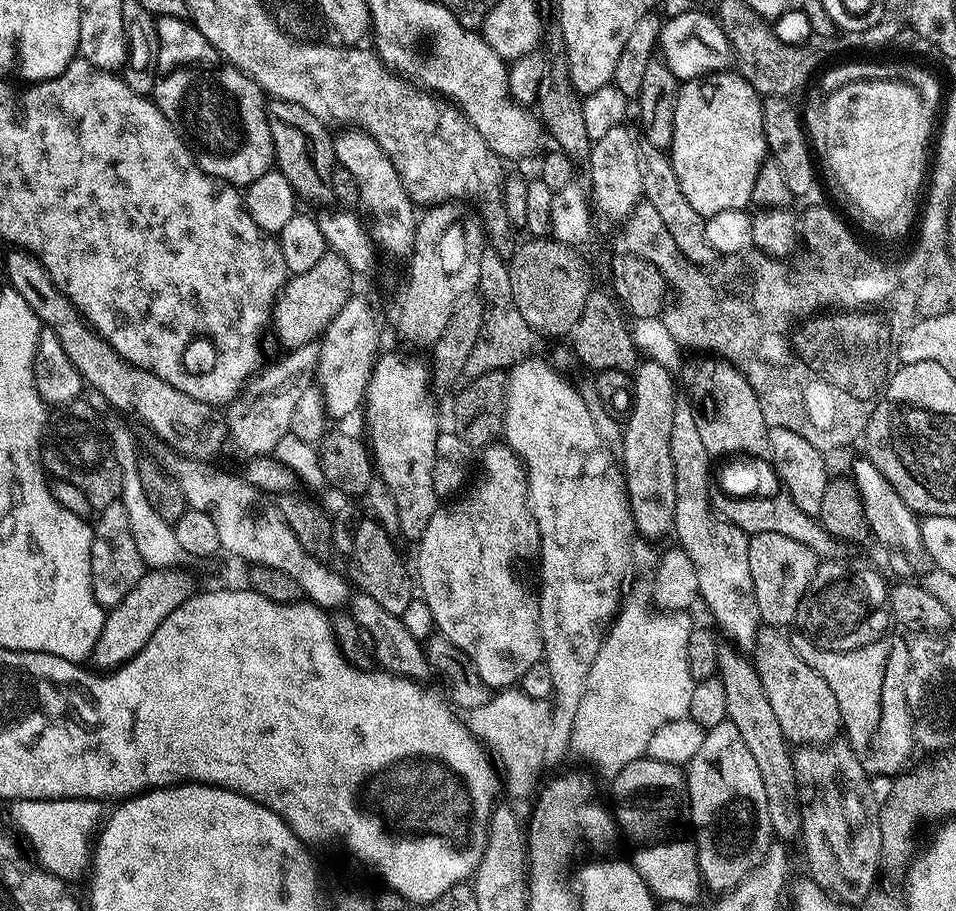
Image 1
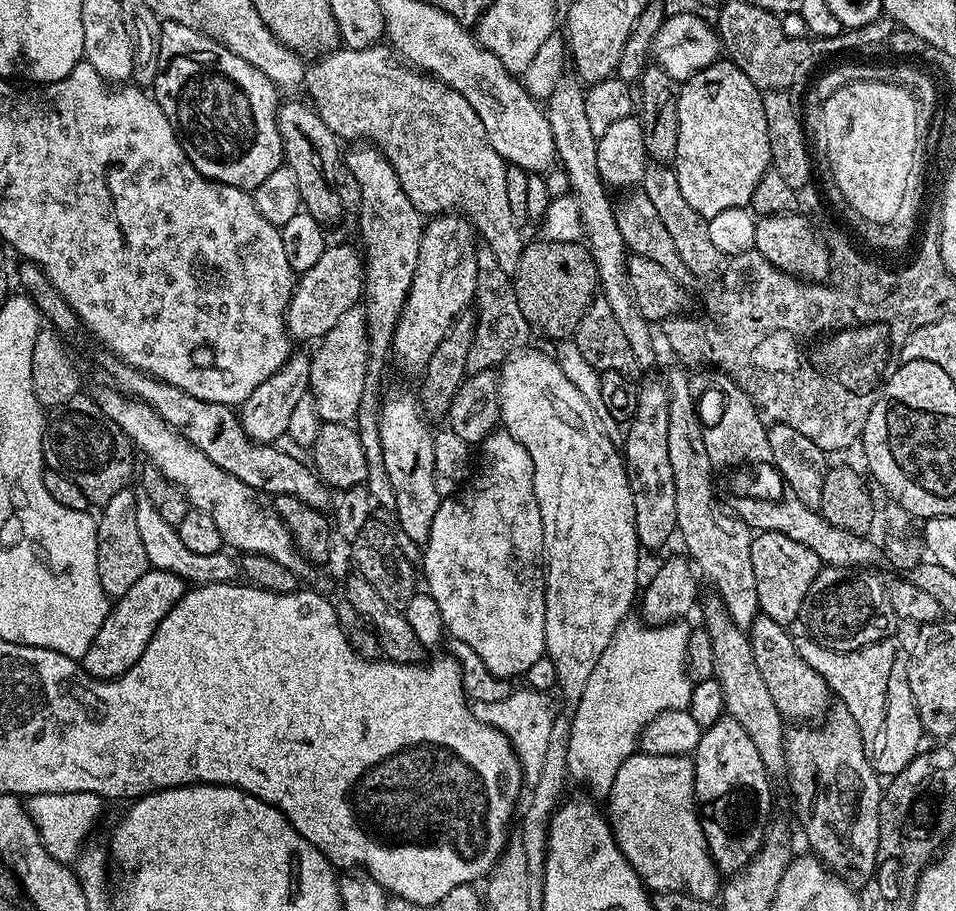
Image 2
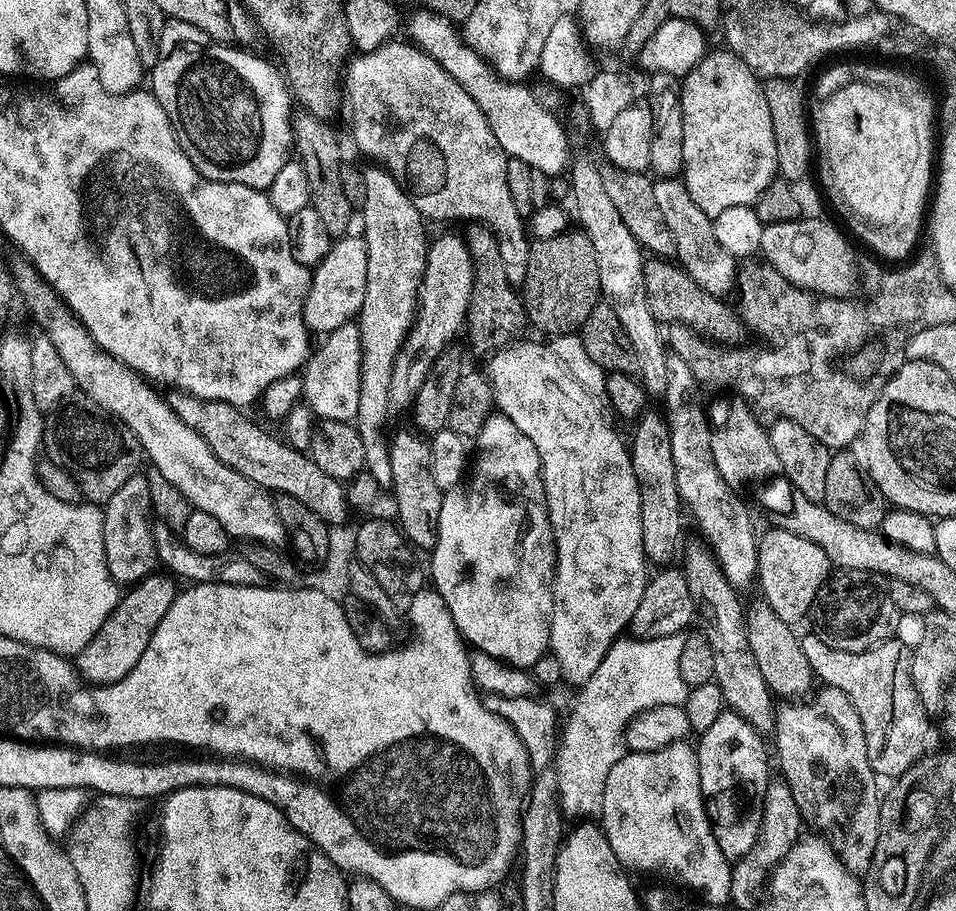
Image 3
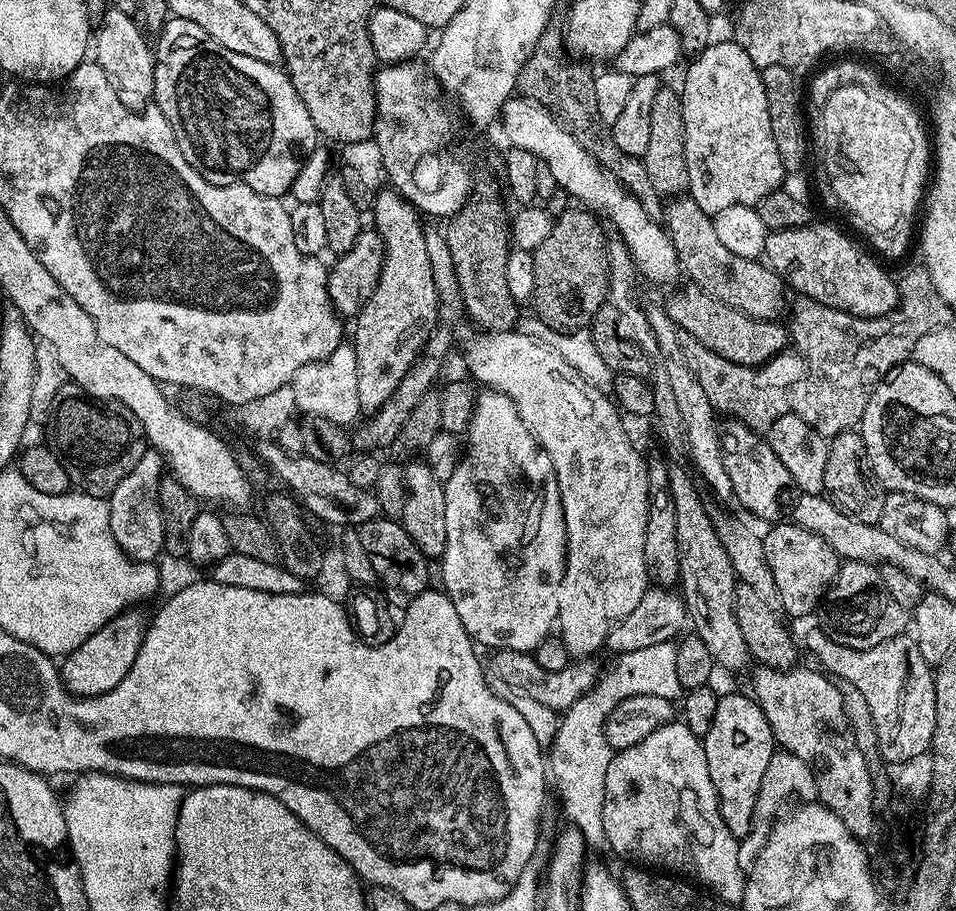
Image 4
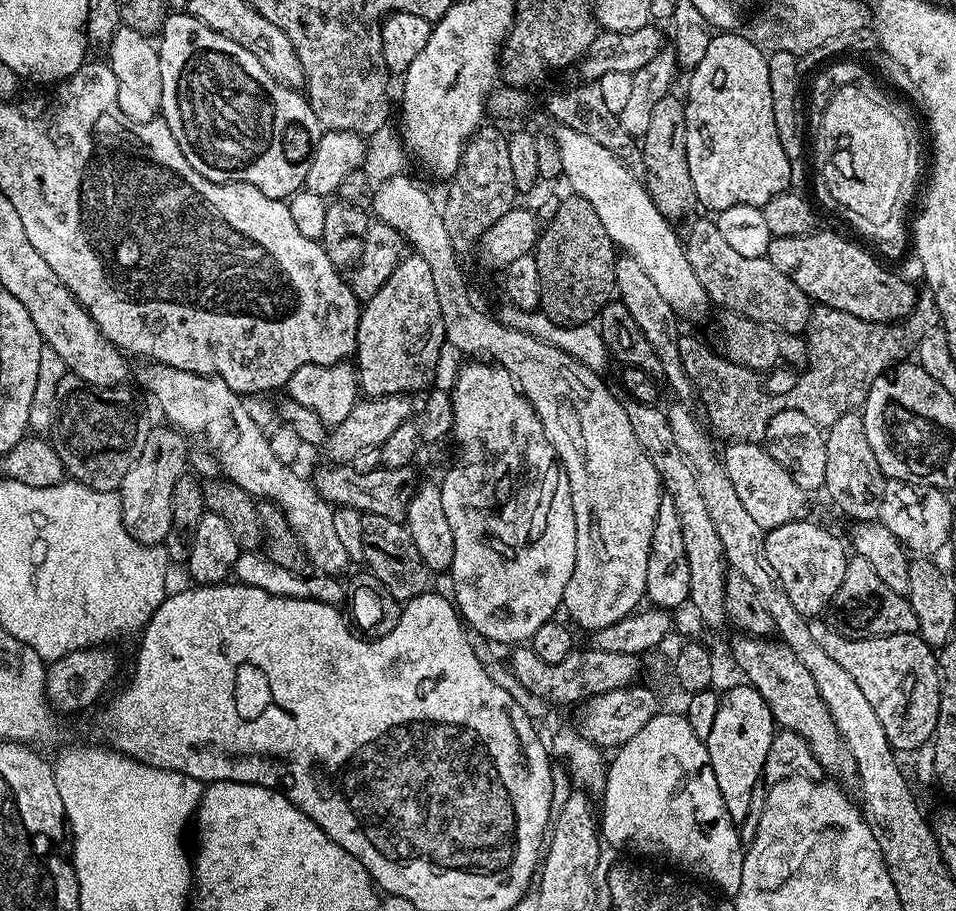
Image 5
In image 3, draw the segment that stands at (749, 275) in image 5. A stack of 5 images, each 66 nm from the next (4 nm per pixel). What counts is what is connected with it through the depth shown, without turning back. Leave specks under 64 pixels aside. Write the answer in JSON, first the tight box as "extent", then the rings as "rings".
{"extent":[652,178,738,298],"rings":[[[660,178],[652,185],[654,198],[658,201],[658,211],[662,213],[662,222],[670,226],[670,234],[674,234],[674,246],[676,247],[675,259],[685,274],[694,278],[702,290],[710,294],[724,298],[727,292],[733,291],[738,280],[737,257],[732,256],[722,246],[718,246],[718,238],[714,238],[712,229],[713,217],[702,214],[702,209],[694,203],[694,198],[686,190],[683,179]]]}

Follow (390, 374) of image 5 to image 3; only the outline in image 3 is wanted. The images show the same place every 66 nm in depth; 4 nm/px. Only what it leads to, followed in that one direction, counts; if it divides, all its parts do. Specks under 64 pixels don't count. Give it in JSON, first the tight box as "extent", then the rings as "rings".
{"extent":[354,166,430,452],"rings":[[[368,166],[363,169],[366,182],[366,202],[362,209],[364,229],[362,235],[366,242],[368,261],[366,262],[366,298],[360,307],[358,323],[360,325],[360,346],[362,360],[360,366],[360,389],[358,390],[358,414],[354,421],[361,436],[362,444],[368,444],[368,452],[380,452],[380,448],[390,446],[389,437],[384,437],[384,423],[390,419],[388,399],[390,398],[390,374],[394,362],[400,353],[400,347],[408,337],[412,324],[416,321],[416,312],[420,298],[420,284],[424,280],[424,267],[428,261],[430,236],[424,233],[426,221],[404,193],[404,188],[383,166]]]}

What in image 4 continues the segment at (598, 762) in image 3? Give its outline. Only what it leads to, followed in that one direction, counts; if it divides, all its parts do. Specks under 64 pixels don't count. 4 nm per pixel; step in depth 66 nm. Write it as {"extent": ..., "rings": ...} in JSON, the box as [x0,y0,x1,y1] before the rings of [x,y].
{"extent":[550,642,682,850],"rings":[[[669,642],[658,646],[646,646],[646,650],[621,652],[615,657],[612,668],[605,667],[596,685],[574,706],[559,717],[557,734],[550,747],[550,776],[554,788],[560,791],[568,822],[584,835],[587,845],[602,850],[608,848],[604,807],[606,806],[606,770],[614,749],[608,741],[608,716],[626,698],[638,694],[658,694],[658,698],[676,702],[681,699],[682,689],[678,682],[678,670],[674,670],[676,644]]]}

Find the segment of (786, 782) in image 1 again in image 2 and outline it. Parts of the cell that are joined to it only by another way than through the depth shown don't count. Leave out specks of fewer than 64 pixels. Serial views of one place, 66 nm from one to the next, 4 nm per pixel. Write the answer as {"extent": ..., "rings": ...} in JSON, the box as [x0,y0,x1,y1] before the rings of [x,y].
{"extent":[702,599,788,777],"rings":[[[711,599],[704,604],[702,624],[708,629],[710,642],[714,642],[714,678],[722,686],[724,711],[738,722],[738,726],[742,726],[742,730],[746,730],[746,734],[750,734],[750,742],[754,742],[754,747],[758,749],[758,758],[762,758],[762,766],[769,777],[783,777],[788,770],[784,749],[785,717],[780,715],[778,706],[774,706],[770,690],[766,690],[766,682],[754,662],[754,650],[750,646],[747,633],[737,628],[719,599]]]}

